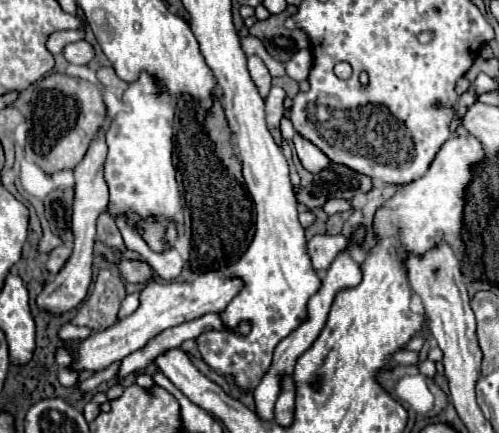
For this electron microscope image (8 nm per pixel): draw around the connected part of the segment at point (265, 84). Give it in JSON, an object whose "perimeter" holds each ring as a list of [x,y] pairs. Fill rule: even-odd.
{"perimeter":[[[257,55],[249,57],[249,73],[251,73],[255,87],[259,89],[259,95],[265,99],[269,93],[269,87],[271,87],[271,75],[261,57],[257,57]]]}

